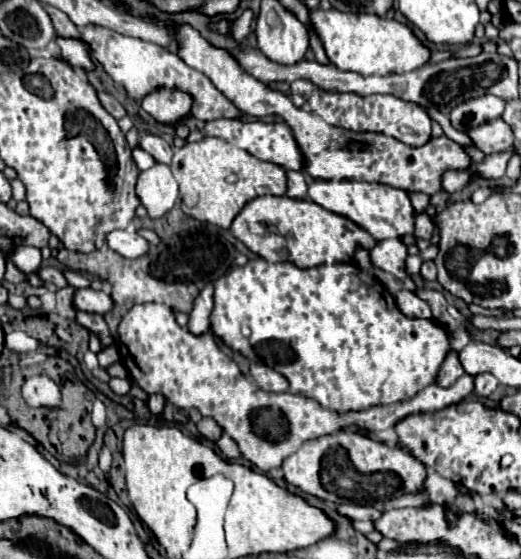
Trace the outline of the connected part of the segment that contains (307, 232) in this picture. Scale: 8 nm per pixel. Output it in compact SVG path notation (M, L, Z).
M273 195L249 201L235 217L231 233L267 263L293 263L299 269L311 269L323 263L351 263L357 249L369 251L377 243L351 219L333 215L309 199L297 201Z

